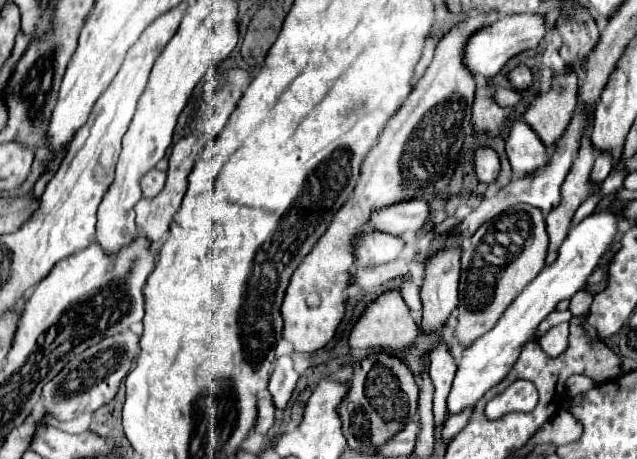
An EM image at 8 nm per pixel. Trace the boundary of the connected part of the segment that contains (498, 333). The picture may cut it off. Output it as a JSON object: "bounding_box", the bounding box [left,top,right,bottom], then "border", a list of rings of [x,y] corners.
{"bounding_box":[448,210,618,414],"border":[[[596,210],[594,214],[586,216],[580,224],[572,226],[566,242],[558,250],[558,260],[552,266],[546,266],[546,270],[542,270],[542,274],[538,274],[538,278],[522,290],[522,294],[502,314],[494,330],[490,330],[464,350],[448,396],[450,414],[462,412],[466,406],[476,404],[486,390],[490,390],[492,386],[496,386],[506,378],[506,374],[518,360],[522,346],[528,344],[530,340],[536,340],[540,322],[550,312],[556,310],[558,302],[570,300],[578,290],[582,290],[588,276],[596,270],[600,258],[610,250],[616,236],[618,236],[618,214],[614,210]]]}

